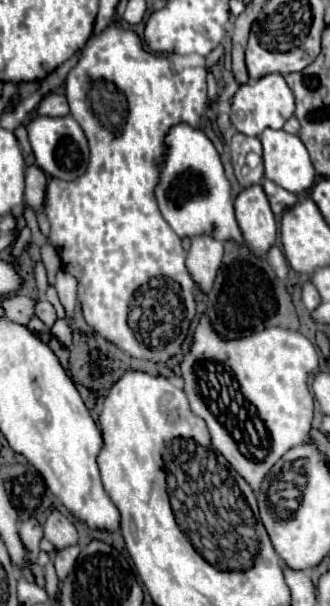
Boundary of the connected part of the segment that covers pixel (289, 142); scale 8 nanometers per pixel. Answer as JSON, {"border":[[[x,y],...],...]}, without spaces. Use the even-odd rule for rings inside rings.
{"border":[[[265,130],[259,140],[263,144],[265,178],[293,194],[301,194],[313,186],[313,164],[299,136],[285,130]]]}

